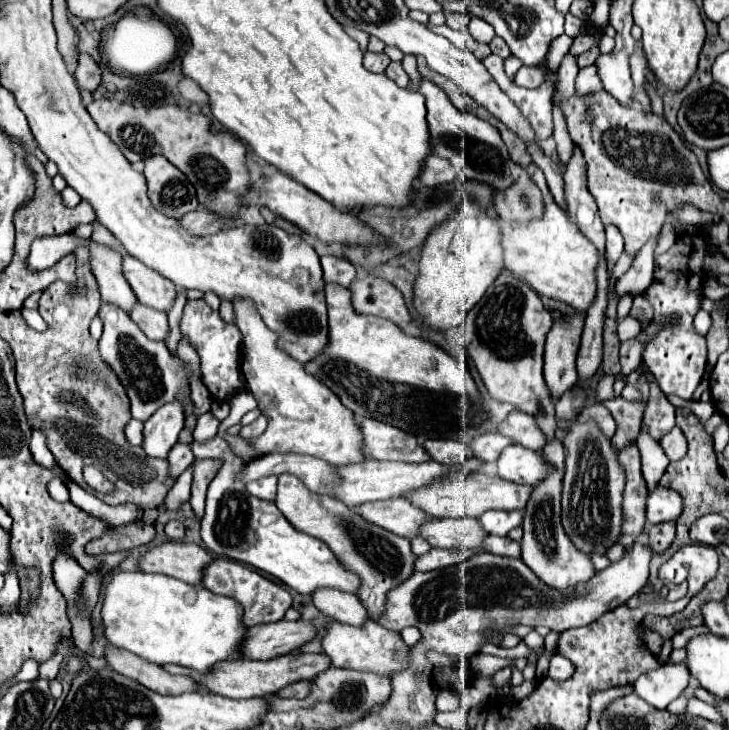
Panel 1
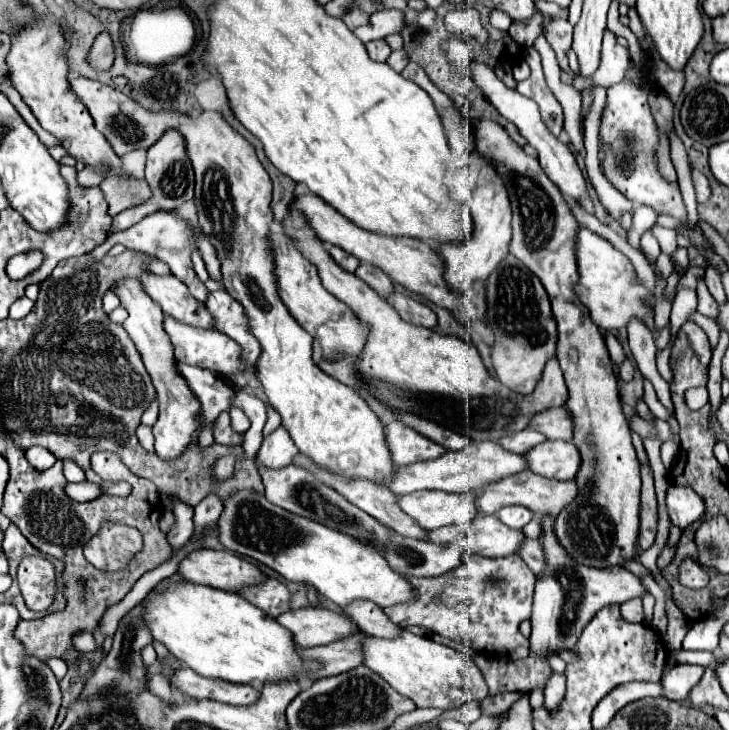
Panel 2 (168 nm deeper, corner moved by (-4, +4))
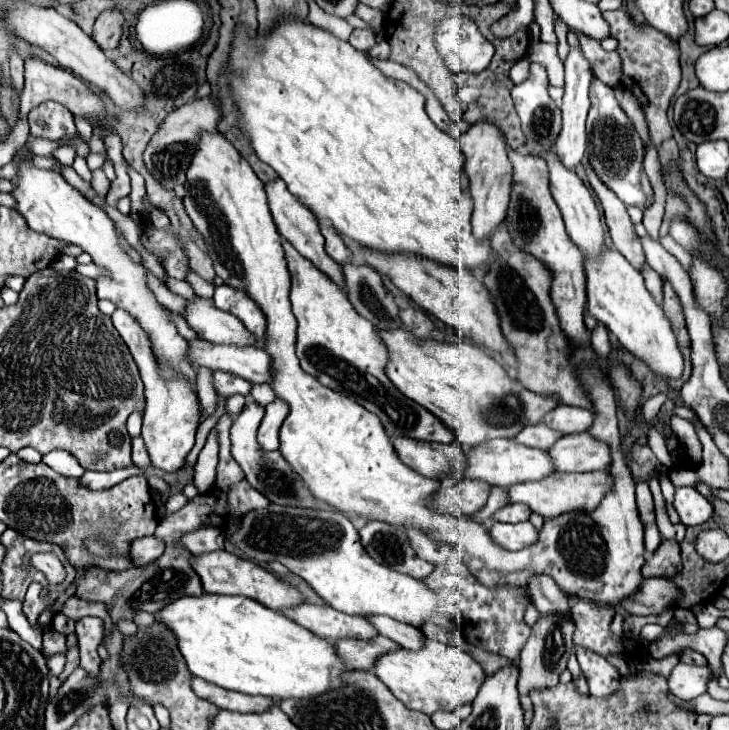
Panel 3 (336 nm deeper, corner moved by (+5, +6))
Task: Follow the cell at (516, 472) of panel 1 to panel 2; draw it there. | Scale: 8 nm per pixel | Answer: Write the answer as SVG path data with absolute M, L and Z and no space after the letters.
M545 441L527 455L529 471L559 481L573 479L579 471L579 449L571 441Z

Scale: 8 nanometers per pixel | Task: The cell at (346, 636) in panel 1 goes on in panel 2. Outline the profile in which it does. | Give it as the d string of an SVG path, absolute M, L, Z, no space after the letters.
M403 631L397 639L367 637L363 641L363 655L369 669L379 673L417 707L437 707L445 711L461 707L469 701L481 701L489 695L487 683L471 659L451 647L439 645L427 637L417 637L409 631Z

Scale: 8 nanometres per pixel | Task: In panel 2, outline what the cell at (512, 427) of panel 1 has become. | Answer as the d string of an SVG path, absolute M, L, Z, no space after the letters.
M553 407L535 415L529 427L543 433L547 439L561 439L561 441L573 439L573 425L571 419L567 417L567 409L563 407Z

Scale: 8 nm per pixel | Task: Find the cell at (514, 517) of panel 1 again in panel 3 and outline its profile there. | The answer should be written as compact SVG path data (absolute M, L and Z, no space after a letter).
M512 503L512 505L504 505L502 509L498 509L494 513L494 519L502 523L520 523L520 521L528 521L530 513L532 513L530 507L522 503Z

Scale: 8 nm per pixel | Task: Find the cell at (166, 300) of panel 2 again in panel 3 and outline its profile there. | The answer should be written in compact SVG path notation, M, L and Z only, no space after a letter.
M188 299L184 307L184 319L200 339L206 339L210 343L252 345L250 335L246 335L242 323L238 323L238 319L232 315L226 315L226 311L216 309L210 299Z

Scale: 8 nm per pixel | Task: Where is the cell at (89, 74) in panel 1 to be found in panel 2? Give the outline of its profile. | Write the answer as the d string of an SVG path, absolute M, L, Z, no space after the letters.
M103 31L97 35L97 39L93 43L93 49L89 53L89 63L95 69L105 71L113 65L113 59L115 59L115 47L113 47L111 35L109 35L109 31Z

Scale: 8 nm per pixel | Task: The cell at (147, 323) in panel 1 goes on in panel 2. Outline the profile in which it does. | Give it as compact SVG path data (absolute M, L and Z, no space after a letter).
M165 317L163 321L165 331L175 345L175 357L187 365L199 365L203 369L209 369L217 375L227 375L227 373L239 373L239 345L231 341L231 337L219 333L219 331L207 331L199 327L191 327L185 323L175 321L173 317Z

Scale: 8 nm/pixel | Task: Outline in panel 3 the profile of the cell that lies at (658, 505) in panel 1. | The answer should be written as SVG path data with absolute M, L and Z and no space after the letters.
M676 487L674 509L682 525L702 525L710 515L712 507L706 497L702 497L694 487Z

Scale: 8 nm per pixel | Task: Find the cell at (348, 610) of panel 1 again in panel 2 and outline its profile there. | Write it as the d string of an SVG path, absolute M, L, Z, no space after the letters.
M355 601L345 607L345 613L359 625L359 629L371 637L399 637L401 627L397 627L381 607L371 601Z

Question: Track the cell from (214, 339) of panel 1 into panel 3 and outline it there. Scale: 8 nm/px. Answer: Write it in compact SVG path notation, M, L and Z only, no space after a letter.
M220 285L220 287L216 287L212 301L218 309L238 317L244 323L244 327L252 333L254 339L264 339L266 319L264 319L262 311L258 311L258 305L252 303L252 299L246 299L246 295L242 295L242 291Z

